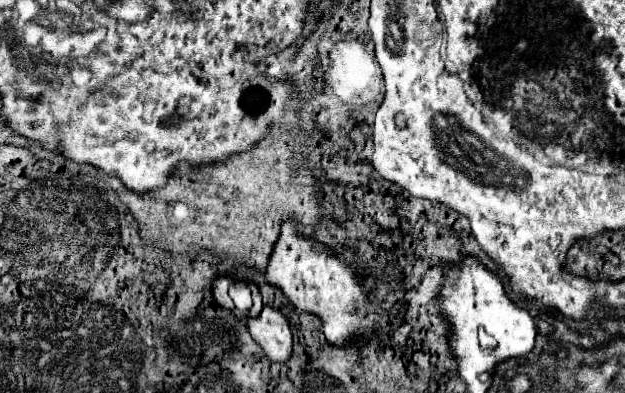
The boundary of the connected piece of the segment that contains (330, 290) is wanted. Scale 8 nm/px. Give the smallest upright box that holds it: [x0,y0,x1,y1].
[264,222,378,346]

